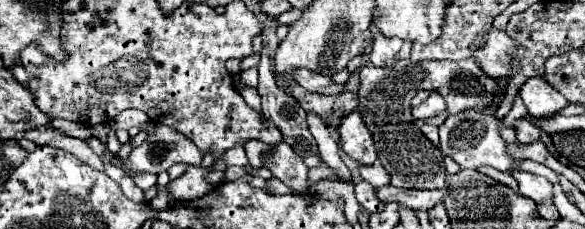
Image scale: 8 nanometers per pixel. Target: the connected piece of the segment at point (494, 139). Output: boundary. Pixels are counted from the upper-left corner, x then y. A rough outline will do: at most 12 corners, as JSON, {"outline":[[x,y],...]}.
{"outline":[[448,116],[440,148],[460,168],[520,168],[558,178],[536,162],[514,162],[494,116]]}

